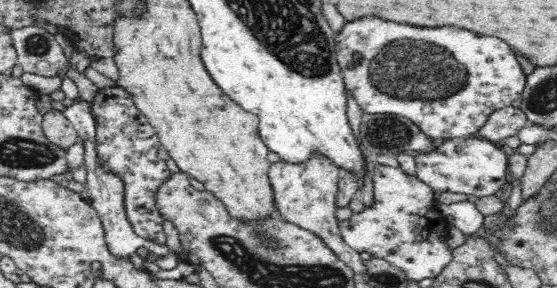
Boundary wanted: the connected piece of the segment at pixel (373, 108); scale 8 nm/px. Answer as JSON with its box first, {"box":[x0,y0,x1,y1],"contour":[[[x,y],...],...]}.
{"box":[334,16,526,142],"contour":[[[361,16],[346,22],[334,38],[346,90],[360,109],[364,113],[407,117],[436,142],[477,133],[494,111],[511,106],[519,99],[525,87],[526,75],[516,58],[517,53],[513,53],[505,41],[459,27],[413,27],[379,19],[379,16]]]}

